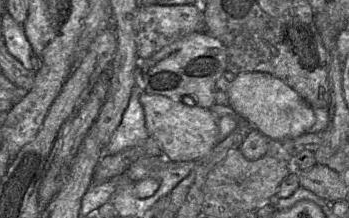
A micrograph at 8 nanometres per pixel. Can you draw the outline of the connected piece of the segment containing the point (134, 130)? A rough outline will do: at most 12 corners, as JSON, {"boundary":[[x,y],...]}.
{"boundary":[[135,85],[104,155],[141,146],[149,137],[142,90]]}

